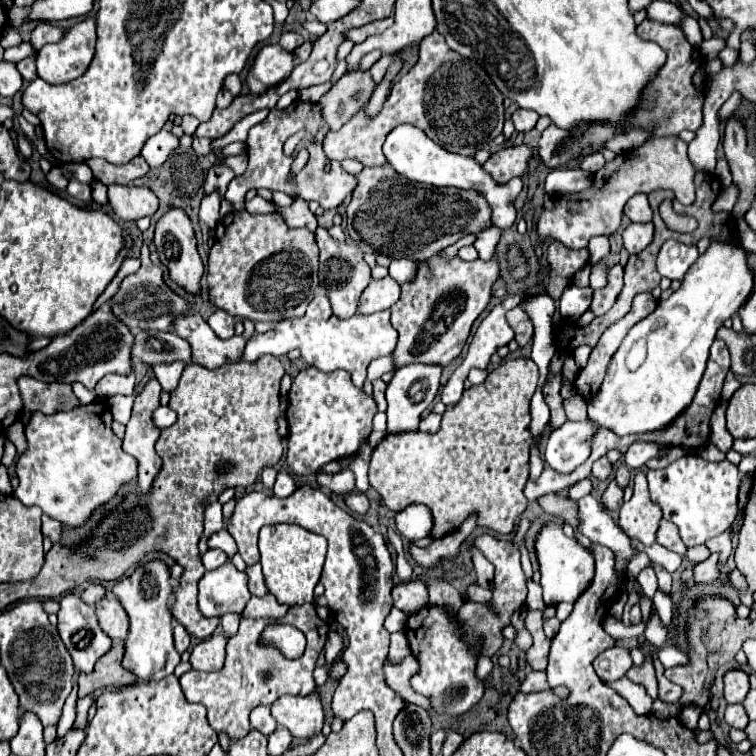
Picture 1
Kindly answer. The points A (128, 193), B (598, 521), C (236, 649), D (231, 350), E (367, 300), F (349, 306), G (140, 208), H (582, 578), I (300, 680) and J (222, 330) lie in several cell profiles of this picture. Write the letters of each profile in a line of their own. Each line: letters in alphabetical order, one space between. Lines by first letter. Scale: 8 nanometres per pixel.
A G
B
C I
D
E
F
H
J

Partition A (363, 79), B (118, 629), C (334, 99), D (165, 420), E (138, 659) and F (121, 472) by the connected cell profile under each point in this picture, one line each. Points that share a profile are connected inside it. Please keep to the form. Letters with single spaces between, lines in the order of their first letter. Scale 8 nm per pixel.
A C
B
D
E
F

